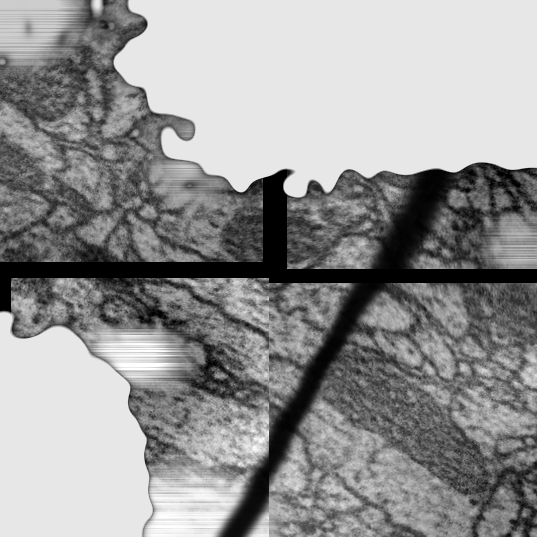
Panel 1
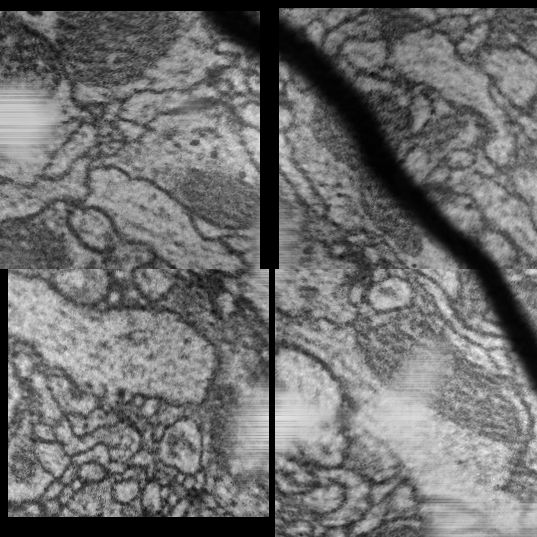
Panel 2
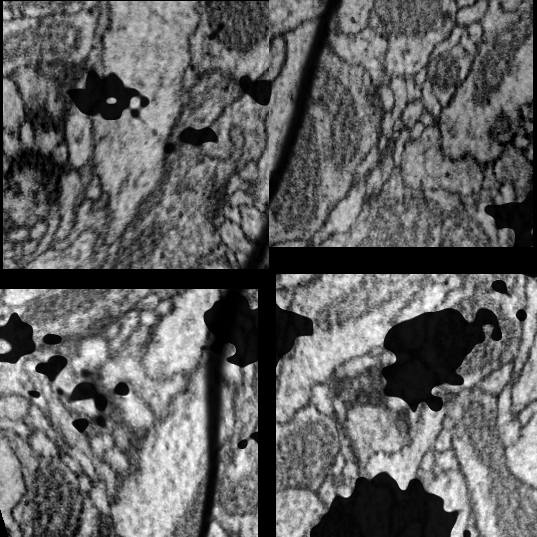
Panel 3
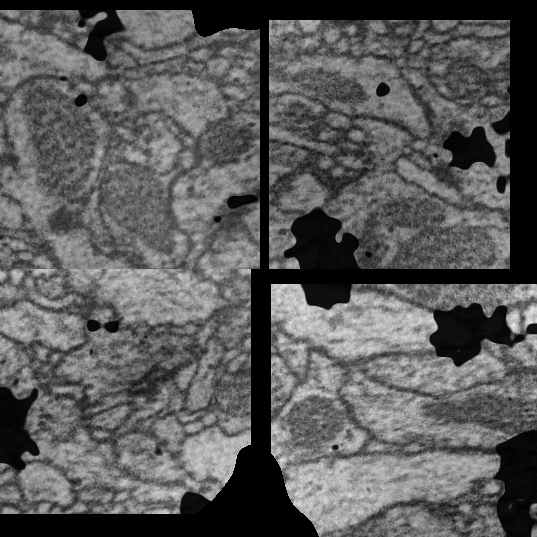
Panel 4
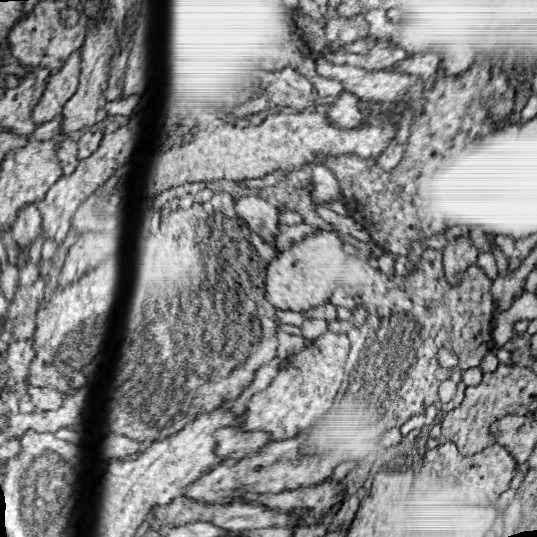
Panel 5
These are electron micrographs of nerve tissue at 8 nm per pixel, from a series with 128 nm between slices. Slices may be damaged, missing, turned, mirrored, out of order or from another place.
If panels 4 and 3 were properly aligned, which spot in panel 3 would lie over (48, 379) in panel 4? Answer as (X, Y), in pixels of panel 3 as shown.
(138, 310)

